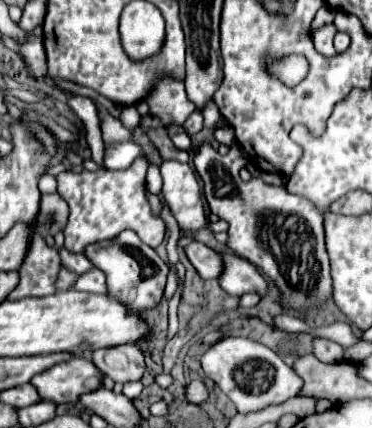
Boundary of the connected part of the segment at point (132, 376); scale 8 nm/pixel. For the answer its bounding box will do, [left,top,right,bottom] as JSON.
[93,341,145,383]

